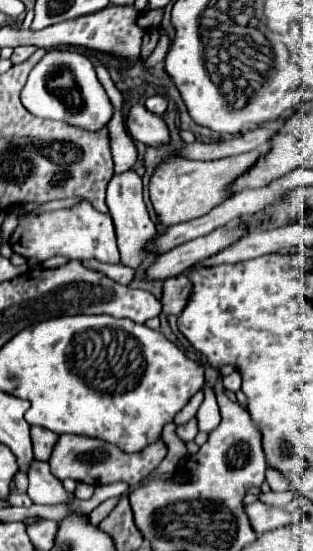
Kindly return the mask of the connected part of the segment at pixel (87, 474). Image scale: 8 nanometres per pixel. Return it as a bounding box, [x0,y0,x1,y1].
[49,434,167,486]

